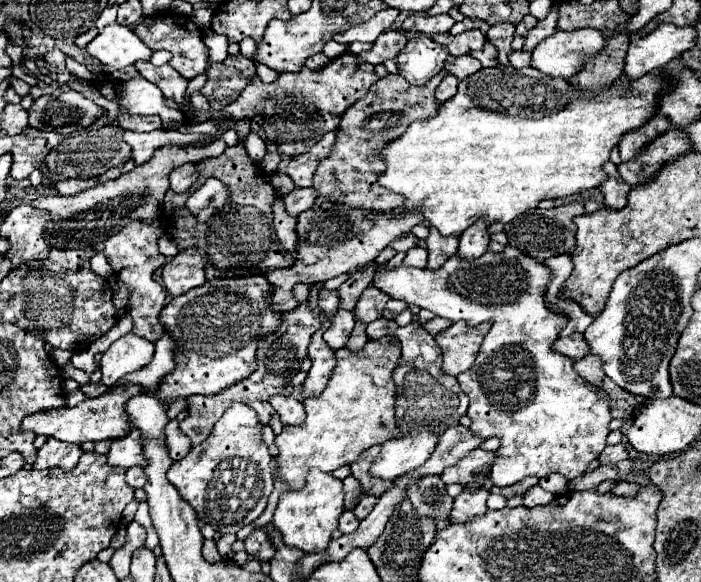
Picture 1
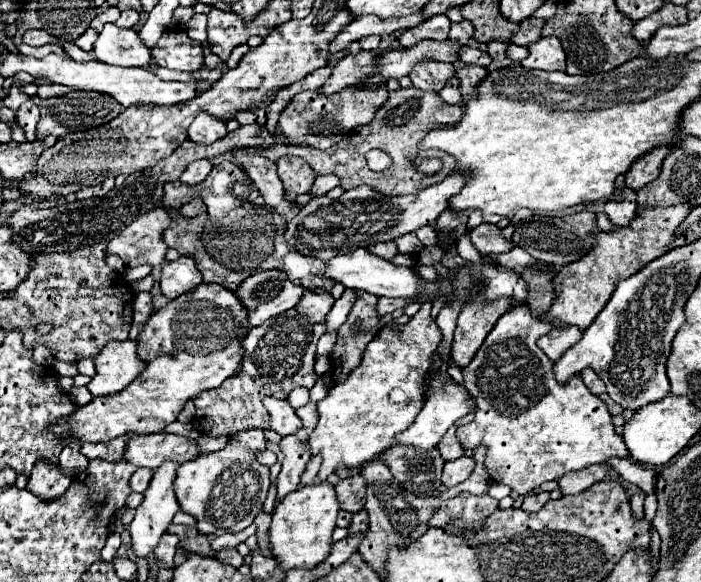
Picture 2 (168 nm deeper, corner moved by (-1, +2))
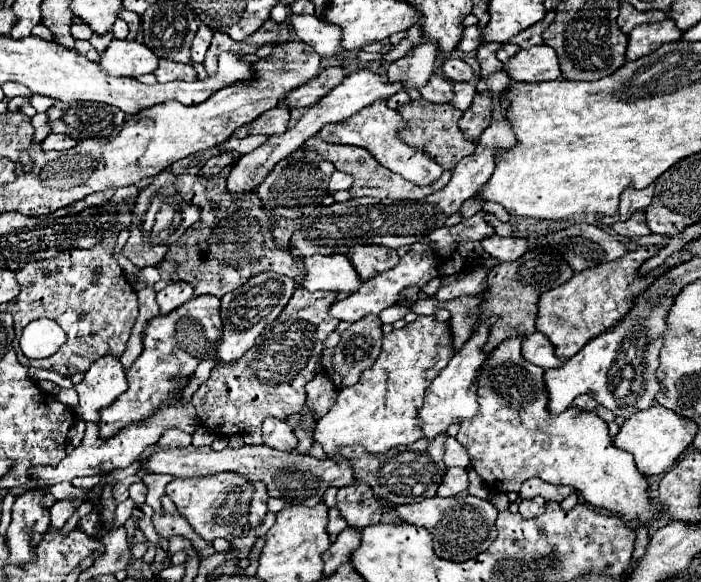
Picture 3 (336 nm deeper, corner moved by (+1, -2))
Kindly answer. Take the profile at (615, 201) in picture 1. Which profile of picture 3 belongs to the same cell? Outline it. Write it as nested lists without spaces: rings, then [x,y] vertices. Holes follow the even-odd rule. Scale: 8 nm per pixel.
[[[635,212],[627,222],[613,224],[613,230],[619,232],[619,236],[625,236],[625,238],[637,238],[637,236],[651,234],[649,226],[645,224],[645,214],[643,212]]]

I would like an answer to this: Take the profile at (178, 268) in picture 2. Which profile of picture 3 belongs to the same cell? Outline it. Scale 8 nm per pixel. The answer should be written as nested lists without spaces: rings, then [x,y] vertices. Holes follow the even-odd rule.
[[[173,282],[165,290],[157,292],[157,304],[161,308],[161,314],[169,314],[171,310],[177,310],[193,296],[193,286],[187,282]]]

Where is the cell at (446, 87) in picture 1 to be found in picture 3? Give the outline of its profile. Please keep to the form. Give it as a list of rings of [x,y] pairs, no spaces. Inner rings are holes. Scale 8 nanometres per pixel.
[[[455,82],[453,92],[455,92],[455,100],[451,102],[451,106],[459,108],[459,110],[467,110],[467,106],[471,106],[471,102],[475,98],[473,82]]]

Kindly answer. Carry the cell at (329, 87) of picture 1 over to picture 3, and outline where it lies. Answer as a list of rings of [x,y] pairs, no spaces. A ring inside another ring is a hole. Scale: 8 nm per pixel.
[[[379,100],[379,102],[373,102],[371,106],[359,110],[359,114],[353,114],[345,122],[327,124],[317,134],[317,138],[325,140],[325,142],[333,142],[333,144],[349,144],[349,146],[365,148],[367,152],[371,152],[371,156],[377,162],[381,162],[381,166],[389,168],[391,172],[401,174],[405,180],[411,180],[419,186],[429,186],[441,176],[443,168],[435,160],[431,160],[423,150],[421,152],[413,150],[407,142],[403,142],[399,138],[399,130],[403,130],[403,126],[405,126],[405,122],[403,122],[401,114],[387,108],[387,100]]]

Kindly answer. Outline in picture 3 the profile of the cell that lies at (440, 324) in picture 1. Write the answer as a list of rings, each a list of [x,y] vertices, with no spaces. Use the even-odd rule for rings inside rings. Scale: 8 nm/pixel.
[[[417,316],[415,322],[407,324],[401,330],[393,330],[383,336],[383,348],[377,358],[377,362],[371,366],[371,370],[365,370],[355,386],[339,390],[337,402],[333,408],[317,422],[313,438],[323,446],[325,454],[337,462],[341,456],[337,454],[339,446],[353,446],[361,444],[367,452],[385,452],[389,448],[411,444],[419,438],[423,438],[423,430],[419,426],[419,410],[423,406],[423,394],[425,388],[433,382],[433,378],[447,366],[449,358],[453,358],[453,334],[449,322],[439,322],[435,316]]]

